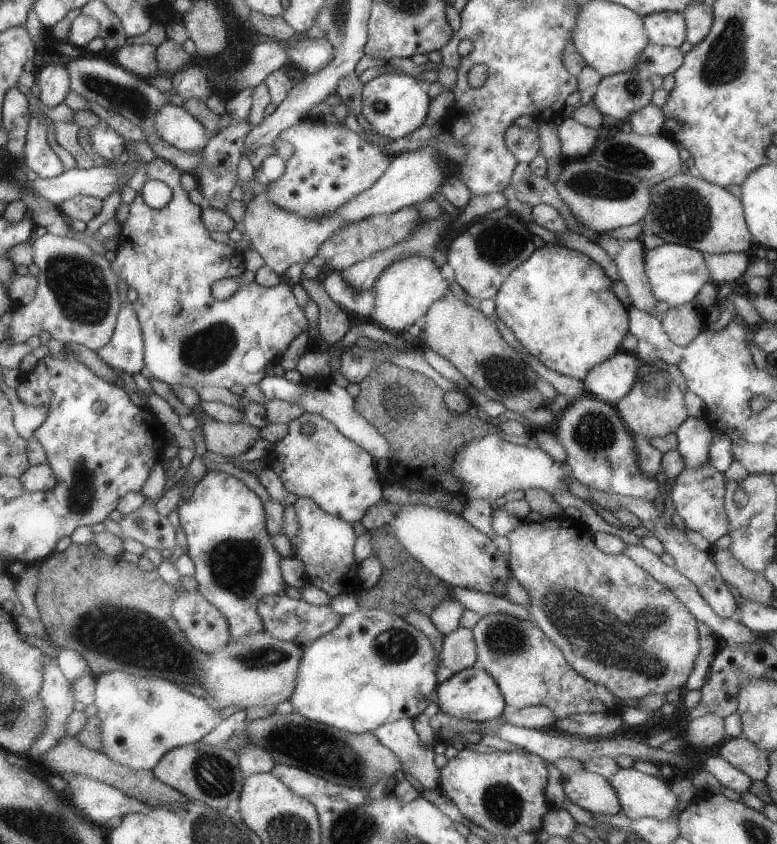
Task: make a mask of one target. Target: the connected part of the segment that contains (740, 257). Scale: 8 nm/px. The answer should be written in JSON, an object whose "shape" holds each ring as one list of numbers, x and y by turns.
{"shape":[[743,252,719,255,703,253,703,262,709,270,709,280,718,287,726,282,733,285,735,280,738,280,745,273,749,264,749,257]]}

